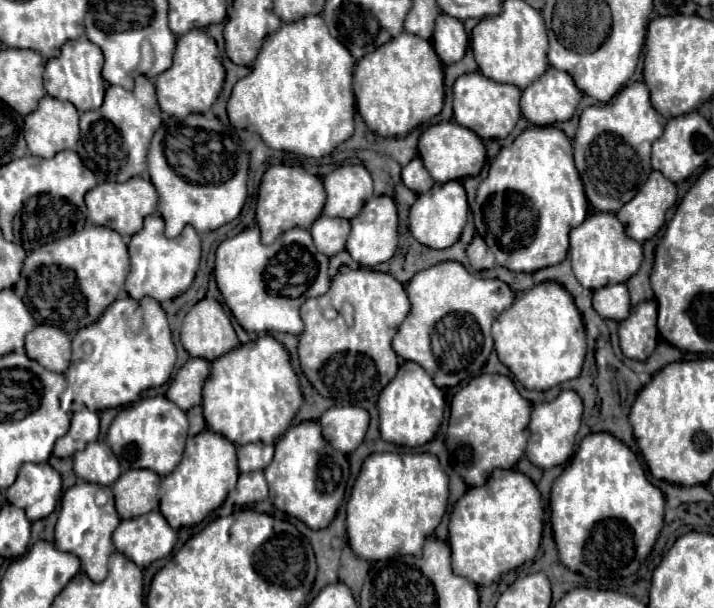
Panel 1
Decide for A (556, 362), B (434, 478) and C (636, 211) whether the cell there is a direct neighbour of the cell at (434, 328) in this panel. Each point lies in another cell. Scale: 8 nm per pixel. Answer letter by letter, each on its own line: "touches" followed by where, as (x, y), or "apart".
A: touches (495, 317)
B: apart
C: apart

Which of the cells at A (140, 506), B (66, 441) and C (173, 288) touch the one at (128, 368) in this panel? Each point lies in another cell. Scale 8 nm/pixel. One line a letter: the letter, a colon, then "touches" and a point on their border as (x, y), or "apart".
A: apart
B: touches (79, 409)
C: touches (142, 298)

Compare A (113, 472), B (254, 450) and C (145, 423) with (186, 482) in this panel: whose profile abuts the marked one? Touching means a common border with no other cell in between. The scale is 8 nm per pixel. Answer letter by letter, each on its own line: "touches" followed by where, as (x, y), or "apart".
A: apart
B: touches (237, 460)
C: touches (179, 461)

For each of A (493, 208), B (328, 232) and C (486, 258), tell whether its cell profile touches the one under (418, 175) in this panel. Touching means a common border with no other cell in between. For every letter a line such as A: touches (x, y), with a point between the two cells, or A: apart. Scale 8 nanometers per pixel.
A: apart
B: apart
C: apart

